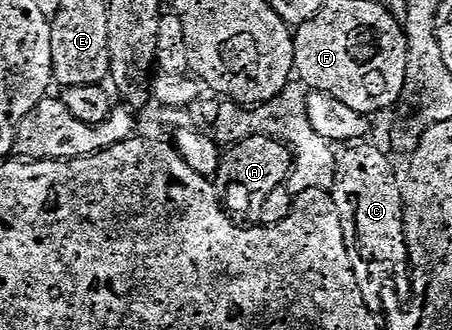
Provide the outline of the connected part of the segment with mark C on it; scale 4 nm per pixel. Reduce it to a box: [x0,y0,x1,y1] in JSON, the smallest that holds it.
[330,141,410,313]

